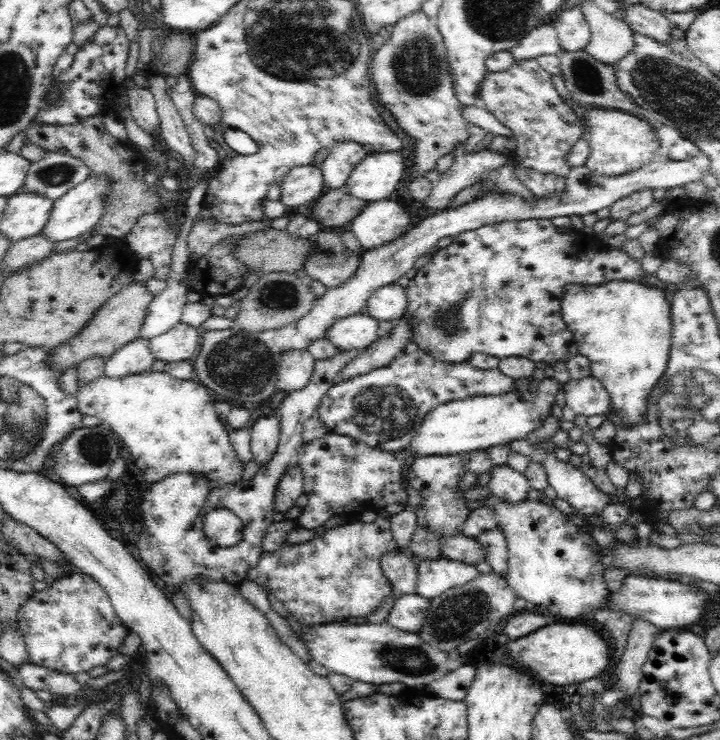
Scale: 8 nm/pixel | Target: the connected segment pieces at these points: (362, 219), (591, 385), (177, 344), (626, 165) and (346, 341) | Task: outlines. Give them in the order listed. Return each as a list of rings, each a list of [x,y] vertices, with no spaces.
[[[386,199],[364,205],[350,222],[350,231],[360,242],[361,250],[380,247],[412,226],[405,205]]]
[[[584,377],[563,383],[568,405],[575,414],[582,416],[600,416],[611,406],[608,392],[604,385],[594,377]]]
[[[179,323],[166,333],[149,341],[148,349],[154,360],[162,362],[189,361],[201,342],[201,334],[188,324]]]
[[[585,108],[582,124],[586,131],[586,143],[590,147],[590,154],[584,160],[584,167],[596,171],[600,176],[618,176],[650,162],[658,148],[658,135],[650,122],[636,115],[629,115],[622,111],[604,108]]]
[[[368,314],[349,315],[336,320],[328,331],[325,339],[330,341],[337,350],[344,351],[358,348],[362,352],[378,338],[378,324]]]

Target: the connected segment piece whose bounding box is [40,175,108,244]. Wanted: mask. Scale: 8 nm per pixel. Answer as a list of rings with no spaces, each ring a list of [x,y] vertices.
[[[92,175],[80,182],[80,184],[70,187],[58,200],[53,201],[48,222],[44,224],[40,235],[52,241],[52,244],[56,244],[57,242],[72,240],[72,238],[90,233],[92,226],[94,226],[94,224],[100,220],[100,216],[102,216],[106,192],[108,192],[108,179],[100,175],[97,177],[96,175]]]

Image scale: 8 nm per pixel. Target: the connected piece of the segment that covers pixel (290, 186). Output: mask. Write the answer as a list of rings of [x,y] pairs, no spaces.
[[[315,164],[297,166],[280,180],[280,197],[278,201],[290,213],[303,210],[323,194],[322,173]]]

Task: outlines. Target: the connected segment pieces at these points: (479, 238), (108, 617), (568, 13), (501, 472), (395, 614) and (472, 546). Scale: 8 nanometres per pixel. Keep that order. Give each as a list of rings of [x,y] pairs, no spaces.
[[[545,218],[490,223],[461,232],[446,248],[436,248],[432,259],[417,271],[405,288],[407,306],[402,319],[412,328],[412,347],[446,364],[466,363],[474,353],[501,359],[520,356],[543,367],[568,362],[579,354],[574,336],[561,318],[561,299],[568,284],[600,286],[626,280],[648,286],[641,260],[607,247],[586,230],[560,231]]]
[[[78,572],[34,592],[16,610],[16,622],[32,662],[65,675],[98,672],[118,654],[122,640],[130,633],[112,608],[104,589],[94,579]]]
[[[578,7],[560,12],[554,26],[562,52],[576,52],[588,46],[591,32]]]
[[[492,466],[489,470],[490,479],[486,485],[488,491],[496,498],[506,502],[520,502],[526,499],[526,492],[531,488],[528,479],[511,466]]]
[[[416,593],[402,594],[394,600],[384,622],[401,631],[416,633],[426,608],[428,608],[428,599]]]
[[[462,533],[440,538],[439,543],[440,556],[457,560],[458,562],[469,565],[476,564],[484,558],[484,549],[474,538],[468,538]]]

